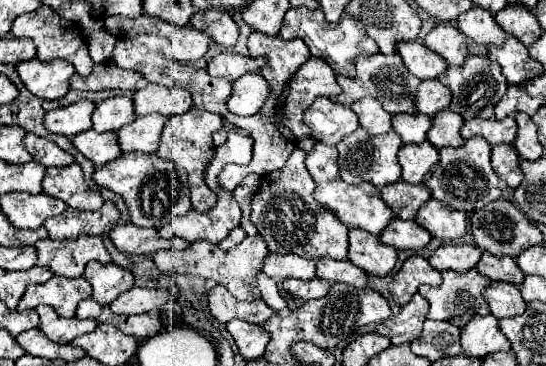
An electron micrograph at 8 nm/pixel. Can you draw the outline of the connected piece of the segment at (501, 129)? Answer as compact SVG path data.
M503 117L503 119L469 119L461 127L461 135L465 139L471 139L475 135L481 135L487 139L489 145L499 145L499 143L513 143L517 137L517 123L513 117Z

